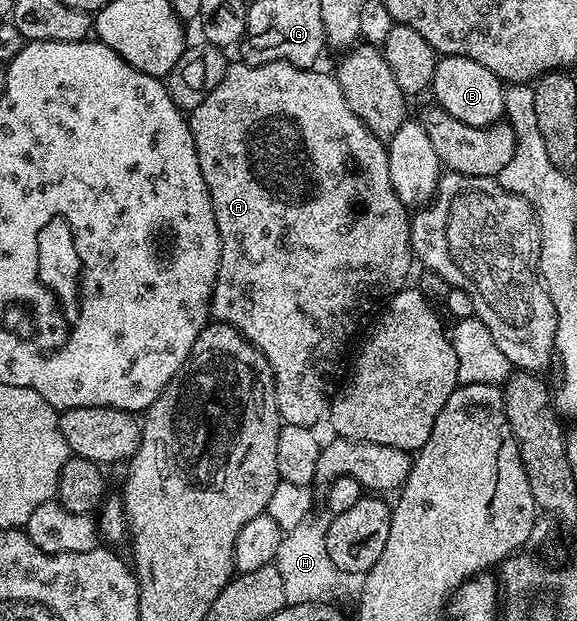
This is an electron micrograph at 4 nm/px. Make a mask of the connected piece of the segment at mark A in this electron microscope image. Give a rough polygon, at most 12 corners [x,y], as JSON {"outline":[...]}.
{"outline":[[231,64],[189,114],[210,297],[317,426],[411,214],[337,76]]}

